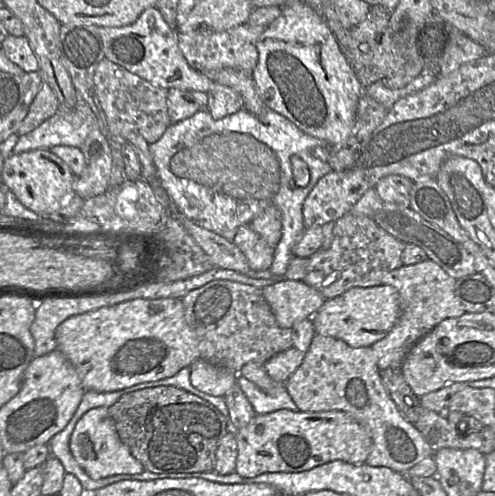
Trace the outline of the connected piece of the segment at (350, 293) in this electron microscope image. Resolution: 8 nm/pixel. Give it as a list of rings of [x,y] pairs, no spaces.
[[[389,285],[353,287],[344,294],[327,299],[311,318],[316,334],[344,341],[353,348],[372,346],[394,327],[401,313],[401,299],[396,288]]]

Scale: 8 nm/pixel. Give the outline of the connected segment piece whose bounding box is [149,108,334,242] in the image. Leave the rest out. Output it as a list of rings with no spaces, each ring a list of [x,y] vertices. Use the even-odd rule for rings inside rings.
[[[243,108],[222,119],[214,119],[206,109],[201,109],[189,118],[171,123],[160,139],[150,144],[149,150],[157,177],[172,203],[196,225],[233,242],[238,229],[248,223],[240,224],[241,221],[234,219],[237,212],[233,211],[231,203],[240,200],[242,208],[251,209],[258,208],[256,206],[260,204],[263,205],[263,209],[269,204],[283,204],[281,198],[272,198],[272,194],[278,193],[278,186],[288,180],[287,153],[293,145],[299,145],[299,158],[311,167],[311,184],[316,185],[320,178],[334,171],[328,162],[313,155],[316,147],[328,151],[333,150],[333,146],[303,132],[289,119],[272,109],[266,109],[257,117]]]

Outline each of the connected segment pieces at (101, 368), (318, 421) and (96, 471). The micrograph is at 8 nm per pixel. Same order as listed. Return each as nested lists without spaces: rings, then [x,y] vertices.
[[[138,298],[74,315],[55,331],[57,349],[71,362],[85,390],[114,392],[144,382],[162,380],[200,358],[199,339],[185,318],[181,299]]]
[[[281,409],[262,415],[255,414],[247,425],[237,431],[236,440],[238,454],[235,473],[244,479],[271,472],[302,472],[334,460],[363,464],[372,449],[368,429],[342,411],[301,412]]]
[[[105,407],[93,408],[78,420],[70,437],[69,448],[78,465],[93,480],[145,471],[143,465],[133,457],[129,448],[119,438],[108,408]]]

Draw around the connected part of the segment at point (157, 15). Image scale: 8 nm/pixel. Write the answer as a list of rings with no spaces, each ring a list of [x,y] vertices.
[[[156,7],[144,10],[138,19],[127,26],[121,27],[98,27],[98,35],[102,43],[105,58],[139,77],[149,81],[166,90],[181,89],[187,91],[201,91],[208,93],[214,83],[203,72],[192,68],[181,52],[178,44],[177,29],[171,27],[163,18],[161,12]]]

